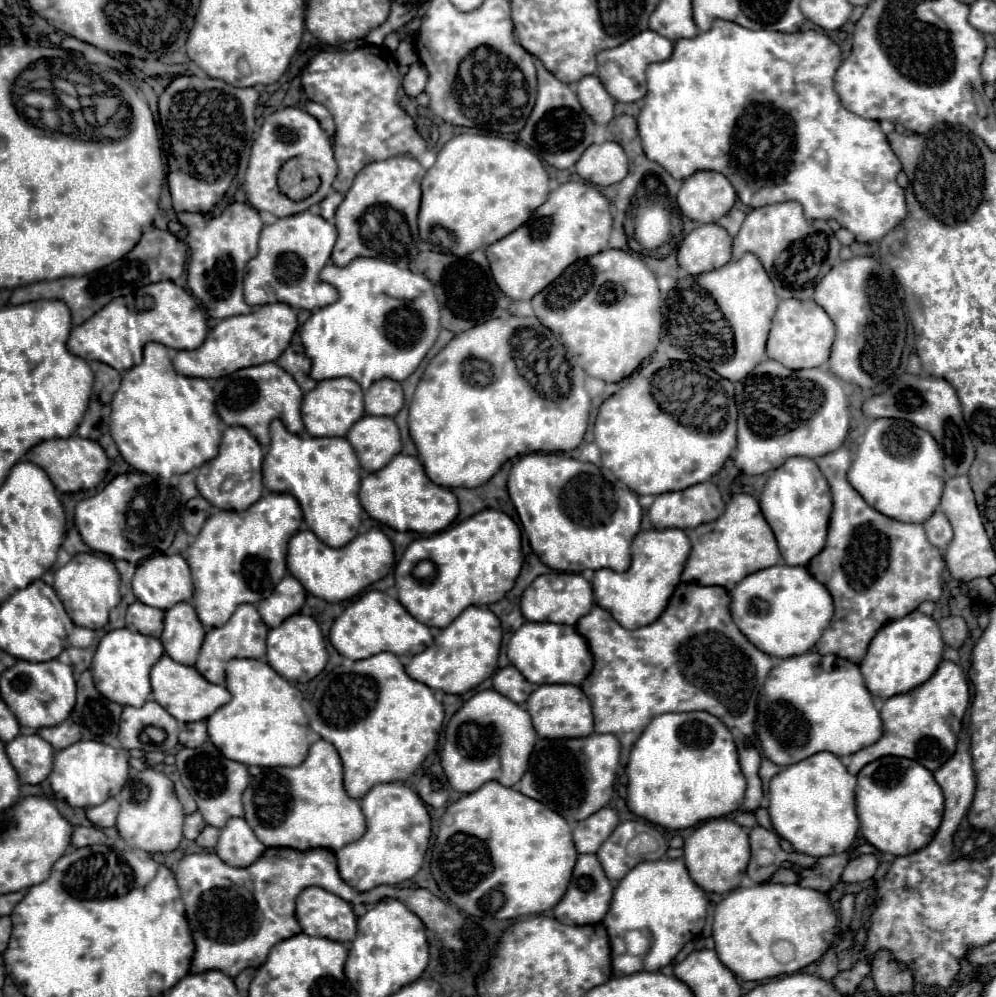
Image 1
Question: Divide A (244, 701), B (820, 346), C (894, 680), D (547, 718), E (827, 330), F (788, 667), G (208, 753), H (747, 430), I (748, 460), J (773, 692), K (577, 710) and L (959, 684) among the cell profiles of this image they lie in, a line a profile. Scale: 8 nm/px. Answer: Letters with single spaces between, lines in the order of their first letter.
A
B E
C
D K
F J
G
H I
L

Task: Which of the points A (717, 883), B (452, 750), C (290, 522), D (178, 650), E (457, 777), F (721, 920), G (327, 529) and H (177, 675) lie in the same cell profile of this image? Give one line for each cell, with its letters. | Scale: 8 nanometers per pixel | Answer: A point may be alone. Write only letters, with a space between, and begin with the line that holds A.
A
B E
C
D
F
G
H

